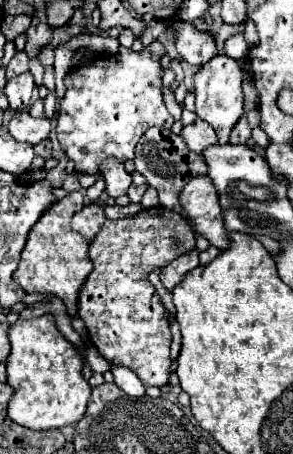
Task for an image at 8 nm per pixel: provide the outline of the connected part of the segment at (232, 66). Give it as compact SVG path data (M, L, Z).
M216 55L212 57L194 77L194 87L196 87L196 115L206 121L218 135L218 145L228 143L232 127L238 123L242 117L242 67L238 61L226 57L226 55Z

